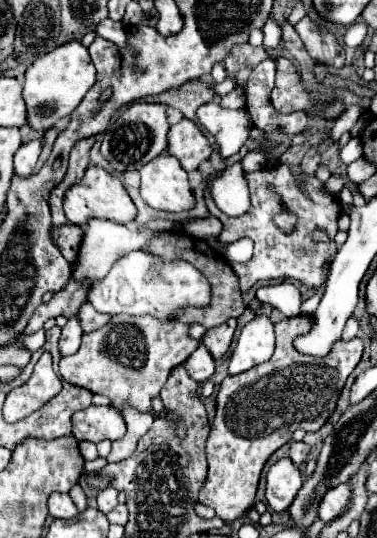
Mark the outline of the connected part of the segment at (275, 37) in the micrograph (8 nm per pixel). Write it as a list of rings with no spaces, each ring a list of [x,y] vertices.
[[[267,17],[263,33],[265,33],[265,39],[263,39],[265,43],[263,45],[267,49],[275,49],[279,45],[279,41],[281,41],[281,27],[279,27],[279,23],[273,17]]]

